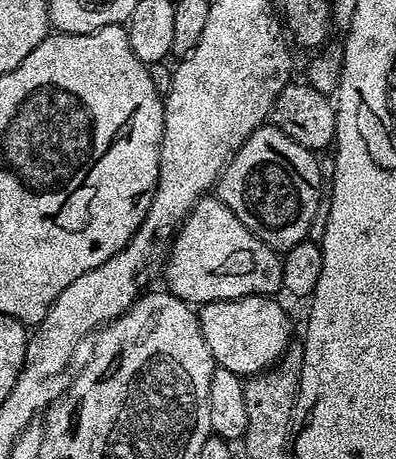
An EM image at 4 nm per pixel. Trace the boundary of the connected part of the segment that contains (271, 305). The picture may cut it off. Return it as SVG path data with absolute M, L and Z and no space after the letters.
M246 296L240 300L222 300L209 302L198 309L201 334L205 334L205 342L213 354L216 365L225 370L233 370L233 374L250 378L279 363L283 359L291 340L291 324L287 321L287 312L278 304L278 299L269 296Z

